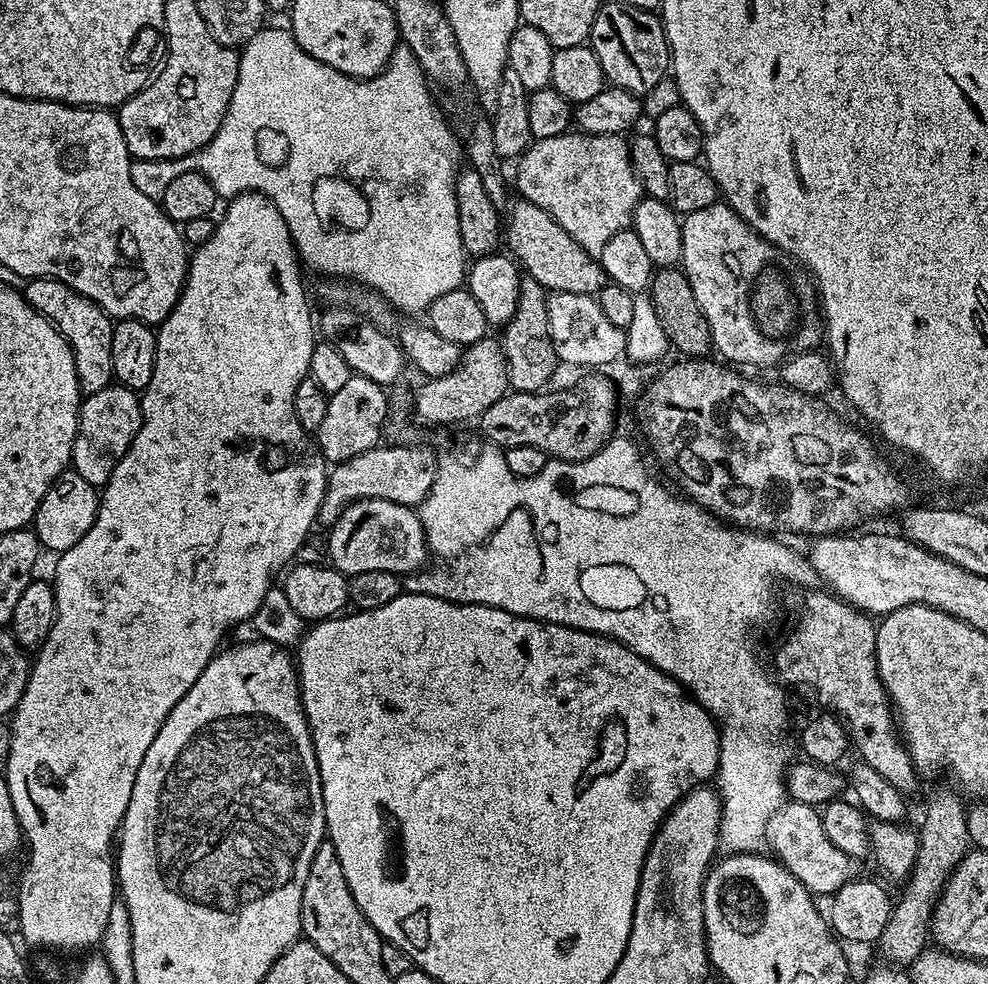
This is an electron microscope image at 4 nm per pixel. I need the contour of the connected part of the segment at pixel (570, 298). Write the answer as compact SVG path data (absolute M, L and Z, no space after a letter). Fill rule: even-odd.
M548 292L546 314L550 338L554 342L556 358L561 365L577 364L580 368L596 368L599 364L612 364L624 356L625 329L613 326L606 319L595 295Z

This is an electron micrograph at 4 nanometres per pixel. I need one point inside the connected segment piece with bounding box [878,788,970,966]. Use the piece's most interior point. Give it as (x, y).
(943, 834)

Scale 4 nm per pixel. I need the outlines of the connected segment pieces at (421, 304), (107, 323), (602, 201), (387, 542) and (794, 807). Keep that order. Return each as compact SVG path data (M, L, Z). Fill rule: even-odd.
M287 27L260 28L258 34L254 34L254 38L243 44L239 54L238 82L234 86L230 106L222 118L222 126L218 126L214 138L210 138L210 142L202 146L199 152L192 152L177 160L133 159L130 178L134 181L134 187L141 194L146 194L146 198L159 201L160 196L166 194L166 186L170 186L174 178L179 178L187 172L201 172L210 182L210 186L214 186L217 197L231 198L241 196L243 192L261 192L263 196L268 196L274 202L274 206L278 206L282 218L286 218L286 226L290 230L292 241L296 244L296 251L300 253L307 267L309 264L316 272L325 272L328 276L336 276L332 278L343 278L345 281L370 288L383 296L397 313L409 312L412 315L409 317L412 318L418 317L416 315L419 312L420 315L427 313L434 298L442 298L442 294L450 294L450 290L461 287L466 280L466 253L462 246L462 234L458 230L458 202L454 194L454 186L456 173L462 168L462 140L459 135L455 136L452 133L451 126L444 121L443 110L436 105L435 98L428 93L430 81L420 68L418 58L410 49L397 46L387 68L368 80L355 80L353 76L347 76L318 62L318 58L306 54L302 46L298 46L298 42Z
M32 278L26 284L26 299L36 311L50 321L72 348L78 386L84 396L113 383L112 375L112 326L108 313L103 312L90 298L78 294L61 280Z
M572 135L532 140L515 165L517 168L514 188L515 191L516 188L520 191L519 195L523 199L546 210L546 214L550 214L550 218L554 218L554 222L558 222L558 226L562 226L562 230L566 230L566 234L570 234L570 238L574 238L574 242L582 246L582 250L599 257L602 246L606 246L606 242L610 242L614 234L632 227L632 215L642 198L640 179L634 174L630 144L623 135Z
M382 498L346 505L327 536L330 564L348 578L366 574L366 570L386 570L404 578L421 571L426 564L424 559L430 556L419 515L411 507Z
M786 802L768 820L767 847L771 855L784 865L813 897L831 898L840 887L849 880L857 879L858 862L850 858L850 854L842 854L830 838L826 838L826 830L822 830L820 812L811 804Z

